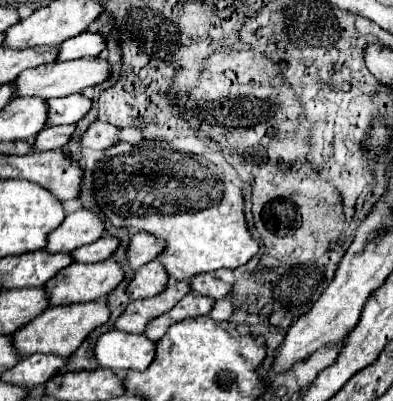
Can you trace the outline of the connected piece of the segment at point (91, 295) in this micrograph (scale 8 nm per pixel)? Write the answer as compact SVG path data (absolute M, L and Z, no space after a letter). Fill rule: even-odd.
M111 258L97 262L97 264L69 264L57 276L43 286L49 296L49 306L67 306L67 304L75 304L75 302L99 300L99 298L107 296L123 280L121 266Z

